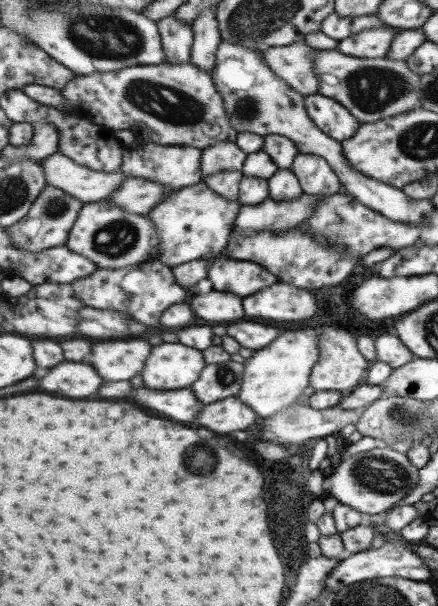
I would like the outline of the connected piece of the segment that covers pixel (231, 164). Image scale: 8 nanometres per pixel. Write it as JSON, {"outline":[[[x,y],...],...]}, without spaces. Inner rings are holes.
{"outline":[[[222,141],[211,145],[202,158],[202,177],[223,173],[224,171],[242,171],[248,154],[239,148],[239,144]]]}

